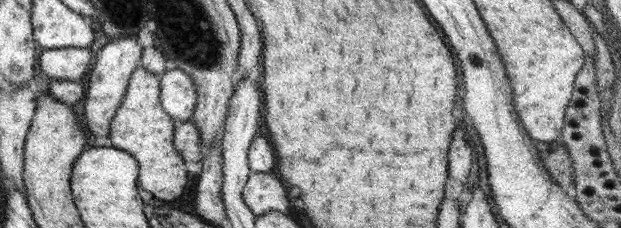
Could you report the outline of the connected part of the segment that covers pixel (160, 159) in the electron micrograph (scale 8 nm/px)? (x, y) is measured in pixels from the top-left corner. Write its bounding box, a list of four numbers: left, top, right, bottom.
[109,45,193,203]

